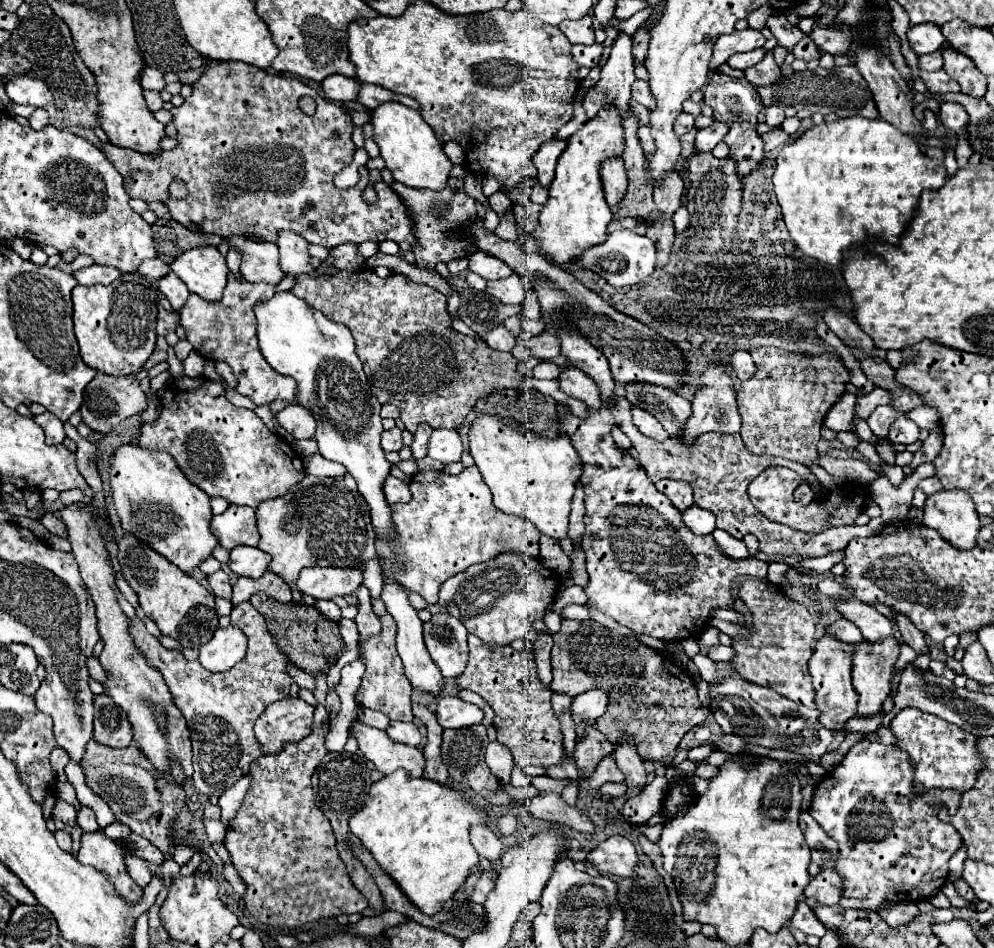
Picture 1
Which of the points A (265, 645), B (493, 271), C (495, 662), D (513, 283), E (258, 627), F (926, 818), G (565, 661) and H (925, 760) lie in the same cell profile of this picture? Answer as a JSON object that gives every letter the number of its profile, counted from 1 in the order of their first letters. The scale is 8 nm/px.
{"A":1,"B":2,"C":3,"D":4,"E":1,"F":5,"G":6,"H":7}

